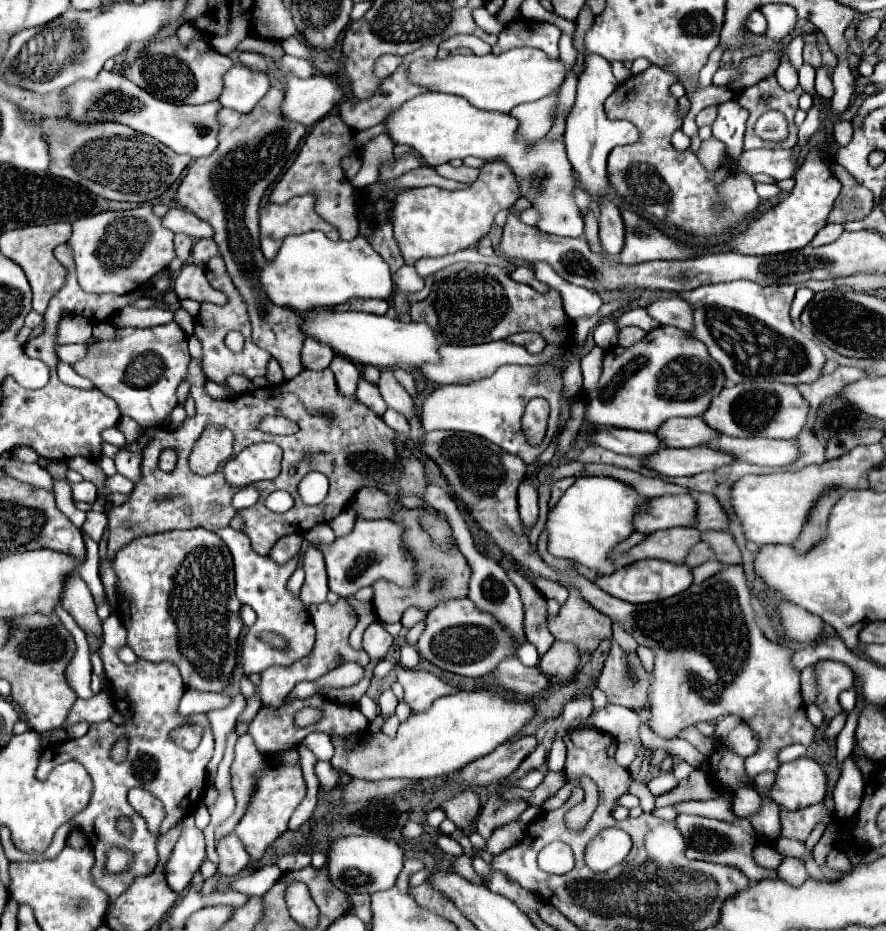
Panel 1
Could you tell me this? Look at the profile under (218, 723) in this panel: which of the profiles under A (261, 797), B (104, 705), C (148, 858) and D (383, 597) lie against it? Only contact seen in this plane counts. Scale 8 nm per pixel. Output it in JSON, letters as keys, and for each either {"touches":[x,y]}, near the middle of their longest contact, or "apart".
{"A":"apart","B":"apart","C":{"touches":[214,742]},"D":"apart"}

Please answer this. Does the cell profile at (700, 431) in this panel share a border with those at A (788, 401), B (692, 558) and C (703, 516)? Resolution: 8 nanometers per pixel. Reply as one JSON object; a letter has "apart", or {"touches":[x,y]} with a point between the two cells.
{"A":{"touches":[709,426]},"B":"apart","C":"apart"}

